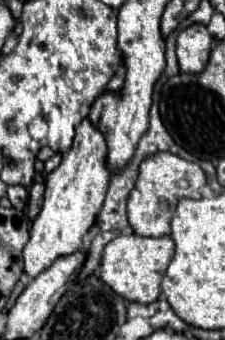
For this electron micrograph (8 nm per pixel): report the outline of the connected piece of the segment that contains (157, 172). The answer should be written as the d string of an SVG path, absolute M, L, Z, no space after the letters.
M154 153L140 163L140 173L134 189L128 197L128 221L136 235L162 237L170 233L170 217L182 197L200 199L200 187L206 183L206 175L198 163L186 161L172 153Z

